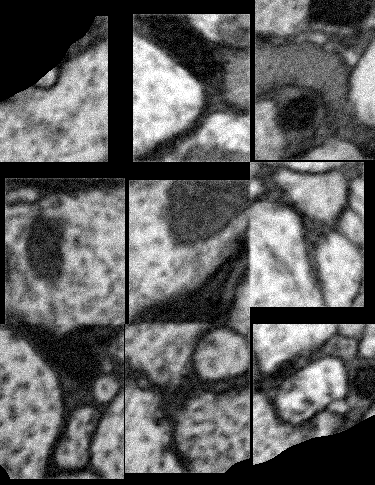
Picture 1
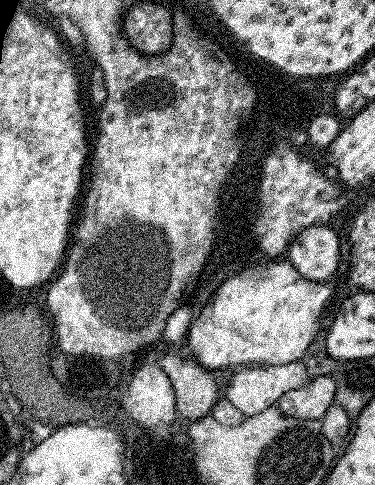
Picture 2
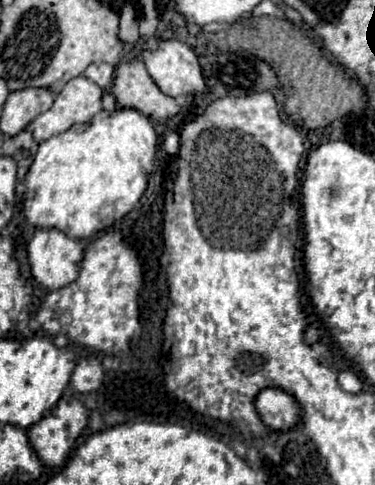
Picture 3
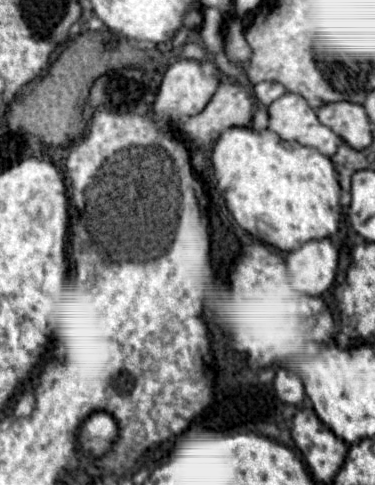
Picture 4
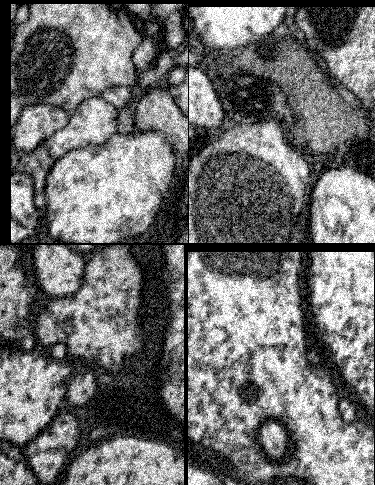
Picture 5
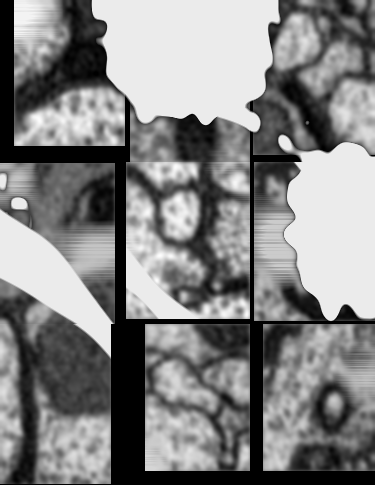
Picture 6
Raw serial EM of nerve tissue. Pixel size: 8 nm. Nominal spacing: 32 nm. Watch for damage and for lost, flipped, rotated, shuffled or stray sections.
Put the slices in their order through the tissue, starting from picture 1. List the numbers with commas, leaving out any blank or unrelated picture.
1, 2, 3, 4, 5, 6

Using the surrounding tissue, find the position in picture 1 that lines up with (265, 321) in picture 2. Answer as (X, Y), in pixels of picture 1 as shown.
(273, 287)

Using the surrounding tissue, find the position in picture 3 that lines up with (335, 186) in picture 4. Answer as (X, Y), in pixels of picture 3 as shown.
(31, 171)

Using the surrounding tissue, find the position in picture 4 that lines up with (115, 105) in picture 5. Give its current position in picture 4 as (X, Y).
(270, 101)

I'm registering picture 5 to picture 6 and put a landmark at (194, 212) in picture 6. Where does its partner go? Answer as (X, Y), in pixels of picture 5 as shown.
(42, 264)

